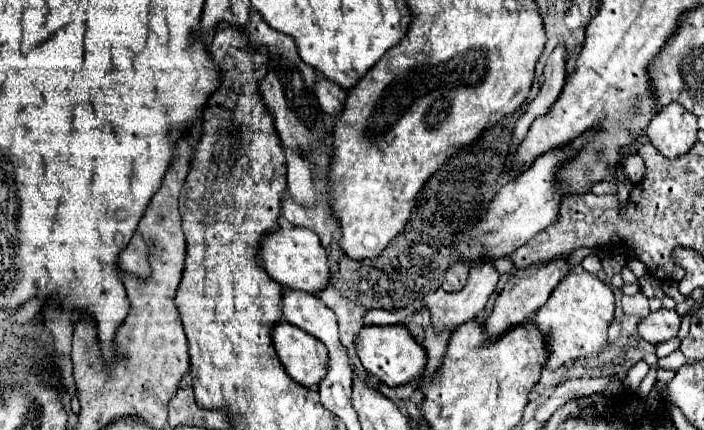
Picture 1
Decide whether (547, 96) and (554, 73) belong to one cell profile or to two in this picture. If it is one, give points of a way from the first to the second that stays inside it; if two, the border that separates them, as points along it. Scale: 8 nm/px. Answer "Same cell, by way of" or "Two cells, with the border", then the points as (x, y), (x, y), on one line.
Same cell, by way of (555, 85)

